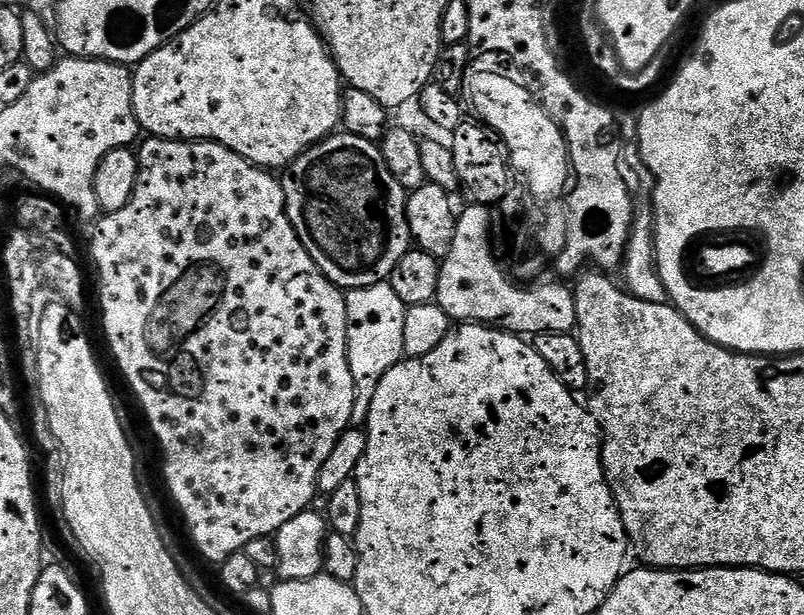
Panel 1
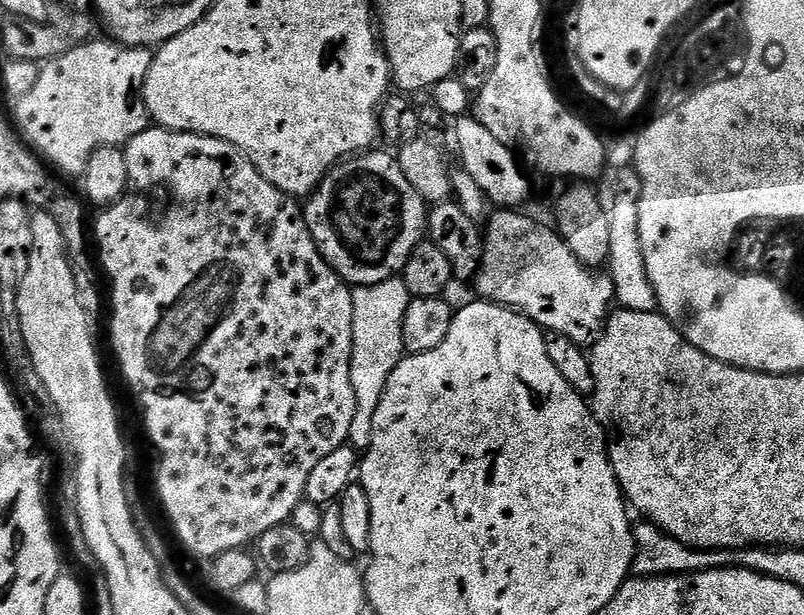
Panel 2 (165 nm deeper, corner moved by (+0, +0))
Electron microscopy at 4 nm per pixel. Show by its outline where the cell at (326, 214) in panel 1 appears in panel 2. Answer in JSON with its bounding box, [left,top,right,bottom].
[302,151,429,286]

